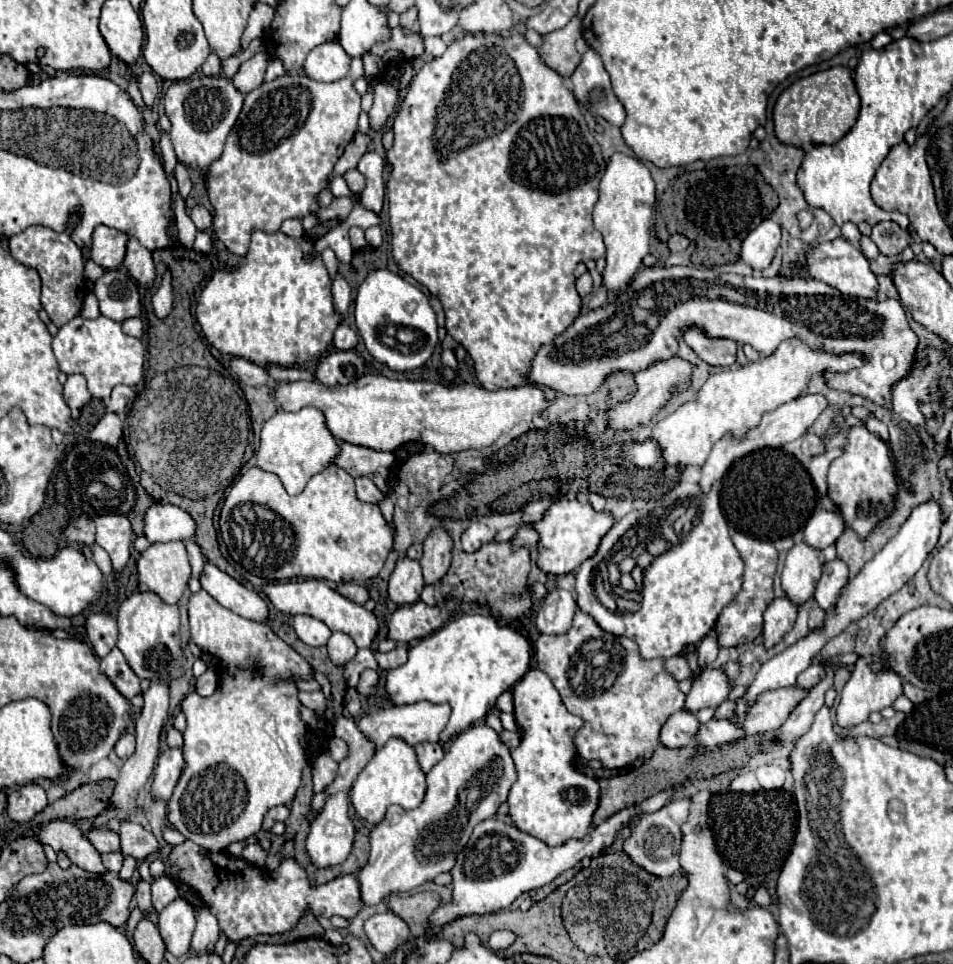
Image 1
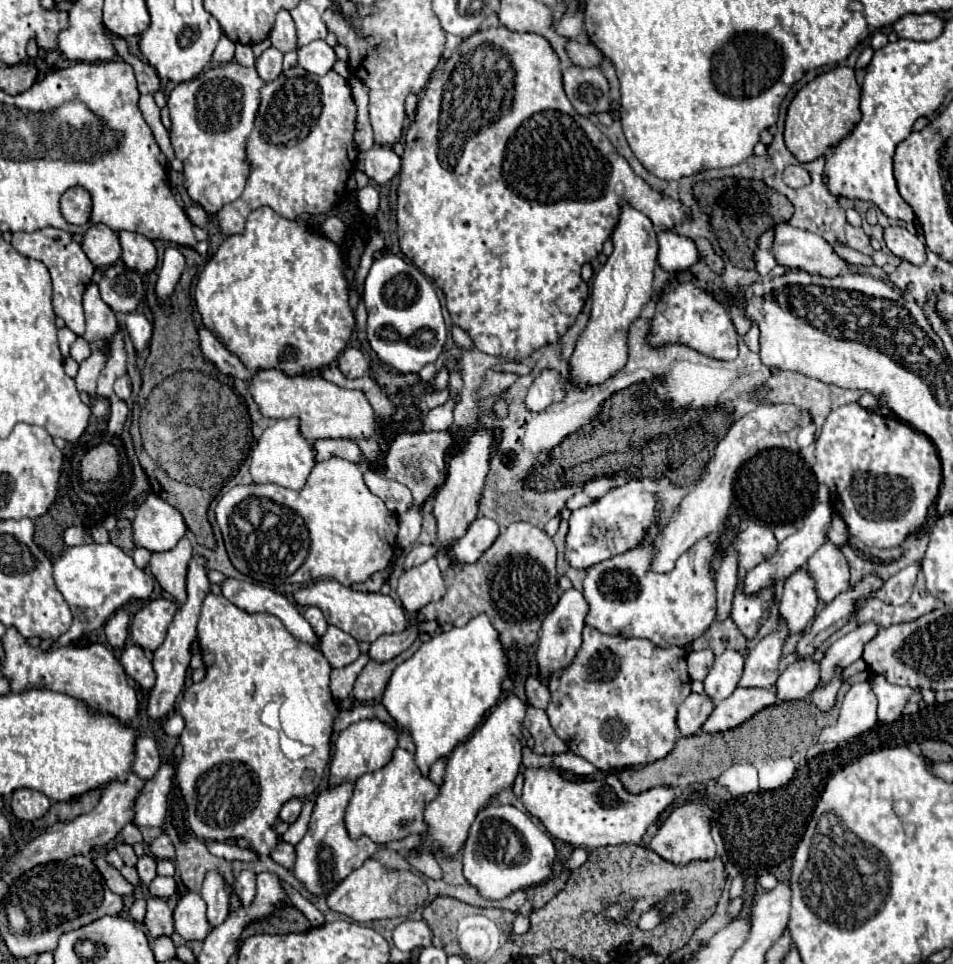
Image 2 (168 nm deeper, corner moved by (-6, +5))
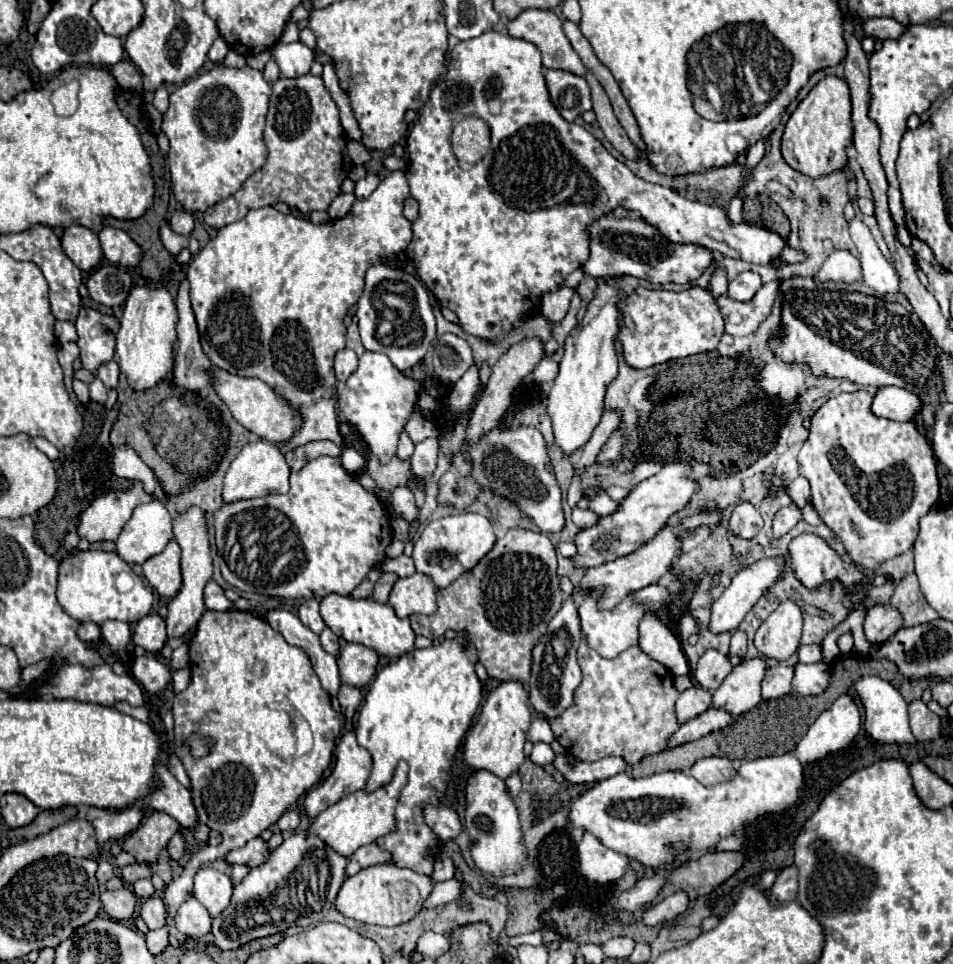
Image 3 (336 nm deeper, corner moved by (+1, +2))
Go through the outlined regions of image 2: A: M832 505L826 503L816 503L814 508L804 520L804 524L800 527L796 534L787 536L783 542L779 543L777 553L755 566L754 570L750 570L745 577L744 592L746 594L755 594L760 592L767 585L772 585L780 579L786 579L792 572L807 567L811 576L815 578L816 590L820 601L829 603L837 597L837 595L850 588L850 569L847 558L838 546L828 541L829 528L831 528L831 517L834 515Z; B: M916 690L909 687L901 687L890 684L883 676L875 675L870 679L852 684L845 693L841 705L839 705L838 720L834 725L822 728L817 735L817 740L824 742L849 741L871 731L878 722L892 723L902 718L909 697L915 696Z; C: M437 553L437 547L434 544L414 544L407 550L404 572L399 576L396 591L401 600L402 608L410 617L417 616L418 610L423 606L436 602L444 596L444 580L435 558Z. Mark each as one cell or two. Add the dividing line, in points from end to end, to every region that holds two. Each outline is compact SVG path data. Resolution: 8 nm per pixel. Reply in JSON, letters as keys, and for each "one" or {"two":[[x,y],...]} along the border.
{"A":{"two":[[827,541],[808,558],[805,565]]},"B":{"two":[[872,678],[872,689],[877,700],[876,716],[879,721]]},"C":{"two":[[434,557],[419,563],[404,570]]}}

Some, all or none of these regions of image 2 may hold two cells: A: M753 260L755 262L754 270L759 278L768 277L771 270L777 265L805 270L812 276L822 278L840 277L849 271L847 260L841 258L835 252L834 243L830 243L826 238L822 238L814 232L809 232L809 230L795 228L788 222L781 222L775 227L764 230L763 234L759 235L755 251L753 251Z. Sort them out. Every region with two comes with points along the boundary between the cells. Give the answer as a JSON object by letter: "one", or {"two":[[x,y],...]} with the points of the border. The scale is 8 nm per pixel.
{"A":{"two":[[775,227],[773,254],[777,264]]}}

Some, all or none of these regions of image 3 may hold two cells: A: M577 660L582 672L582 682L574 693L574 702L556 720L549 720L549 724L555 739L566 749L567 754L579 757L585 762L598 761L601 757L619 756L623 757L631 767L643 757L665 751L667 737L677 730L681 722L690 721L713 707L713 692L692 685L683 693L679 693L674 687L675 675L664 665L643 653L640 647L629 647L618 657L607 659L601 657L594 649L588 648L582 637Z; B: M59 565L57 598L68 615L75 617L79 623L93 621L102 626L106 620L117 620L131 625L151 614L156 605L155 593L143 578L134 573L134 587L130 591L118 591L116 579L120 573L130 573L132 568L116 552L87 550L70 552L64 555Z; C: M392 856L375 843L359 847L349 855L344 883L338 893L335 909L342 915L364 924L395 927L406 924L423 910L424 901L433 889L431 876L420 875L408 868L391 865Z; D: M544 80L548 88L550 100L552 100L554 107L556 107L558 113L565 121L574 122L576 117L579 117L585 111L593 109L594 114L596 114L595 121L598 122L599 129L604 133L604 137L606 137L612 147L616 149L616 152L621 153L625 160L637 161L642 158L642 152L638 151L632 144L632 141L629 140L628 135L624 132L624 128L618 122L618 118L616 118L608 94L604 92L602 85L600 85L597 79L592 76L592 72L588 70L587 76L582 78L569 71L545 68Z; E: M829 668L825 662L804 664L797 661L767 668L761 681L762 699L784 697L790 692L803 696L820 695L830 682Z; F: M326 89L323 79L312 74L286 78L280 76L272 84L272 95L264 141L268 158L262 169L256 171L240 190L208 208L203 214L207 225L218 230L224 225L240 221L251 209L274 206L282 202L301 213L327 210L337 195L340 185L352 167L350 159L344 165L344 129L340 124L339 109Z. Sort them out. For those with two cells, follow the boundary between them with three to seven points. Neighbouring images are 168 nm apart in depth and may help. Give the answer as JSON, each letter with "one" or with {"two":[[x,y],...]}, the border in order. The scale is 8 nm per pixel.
{"A":{"two":[[679,693],[674,703],[674,709],[676,718],[680,722]]},"B":"one","C":{"two":[[390,864],[373,864],[347,877]]},"D":{"two":[[585,77],[585,81],[589,86],[593,108]]},"E":{"two":[[792,663],[791,687],[793,691]]},"F":"one"}

